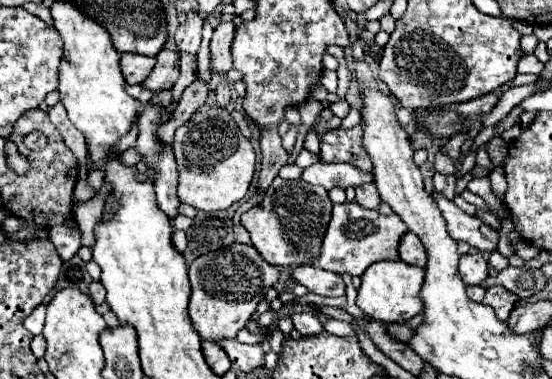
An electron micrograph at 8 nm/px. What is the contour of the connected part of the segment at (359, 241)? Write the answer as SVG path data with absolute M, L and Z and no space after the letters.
M356 201L336 203L332 209L332 219L326 229L320 253L316 259L308 261L314 267L338 273L338 275L362 275L372 263L384 261L384 259L398 259L398 243L400 237L408 231L404 221L396 217L396 213L384 217L378 211L368 211L360 207Z

